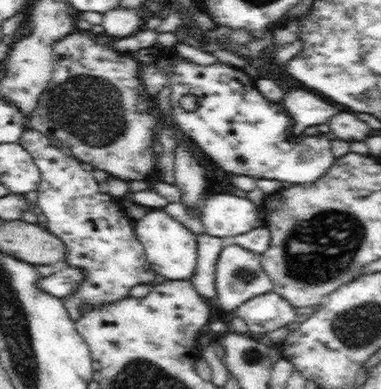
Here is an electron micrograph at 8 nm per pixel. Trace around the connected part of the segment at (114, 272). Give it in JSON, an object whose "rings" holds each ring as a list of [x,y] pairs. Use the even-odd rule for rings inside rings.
{"rings":[[[31,126],[23,131],[18,143],[24,145],[40,171],[37,205],[43,210],[41,216],[47,218],[49,233],[65,244],[63,265],[85,271],[81,284],[62,299],[71,319],[79,321],[85,312],[96,307],[120,303],[137,284],[151,284],[155,271],[149,267],[144,248],[134,232],[134,221],[125,214],[124,204],[109,194],[101,194],[91,172],[83,170],[81,161],[63,150],[53,138]]]}

